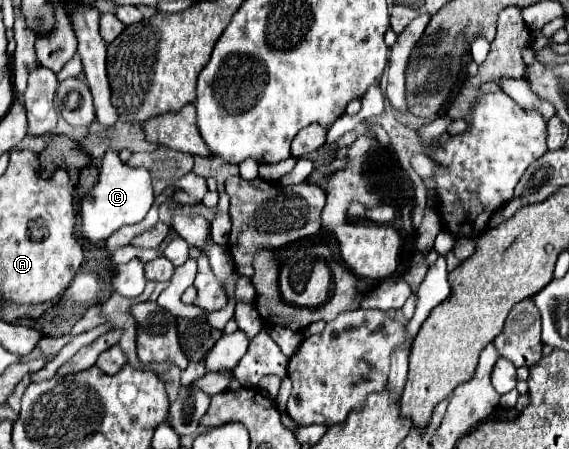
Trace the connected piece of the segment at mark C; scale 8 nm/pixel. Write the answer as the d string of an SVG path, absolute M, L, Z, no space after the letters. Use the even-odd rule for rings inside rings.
M108 149L108 153L102 159L98 185L90 191L90 195L82 201L80 207L82 237L88 241L104 241L120 227L140 223L150 211L152 201L154 201L154 193L152 193L150 173L146 169L128 167L126 163L120 161L116 151Z

